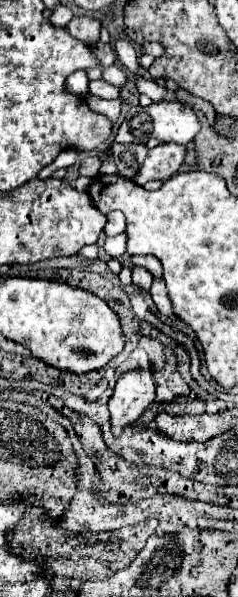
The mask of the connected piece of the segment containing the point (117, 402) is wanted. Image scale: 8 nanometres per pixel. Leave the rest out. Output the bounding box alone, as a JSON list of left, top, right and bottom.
[108,370,154,436]

